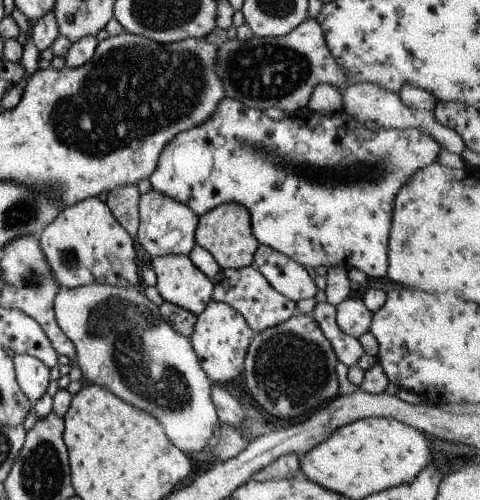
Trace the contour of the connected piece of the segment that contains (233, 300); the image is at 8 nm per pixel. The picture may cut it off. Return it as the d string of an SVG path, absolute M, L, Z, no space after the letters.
M253 264L236 269L220 268L210 281L212 282L212 299L227 303L234 311L237 311L254 333L264 332L266 328L271 328L297 313L295 303L271 288Z

